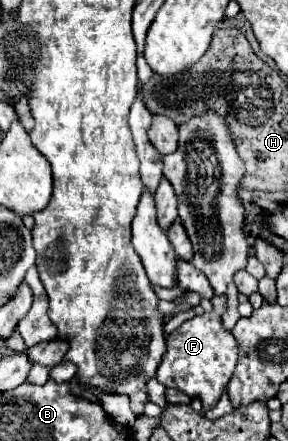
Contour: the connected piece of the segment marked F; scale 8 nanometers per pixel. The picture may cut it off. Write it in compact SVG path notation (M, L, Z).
M214 297L212 313L198 315L192 321L184 321L174 333L170 333L166 339L168 353L164 355L164 359L156 371L156 379L164 387L176 387L190 397L200 397L204 411L212 409L218 403L224 387L228 385L228 381L232 377L236 361L238 361L238 347L234 343L234 337L230 331L226 331L222 327L222 321L220 321L224 303L226 303L226 299Z

